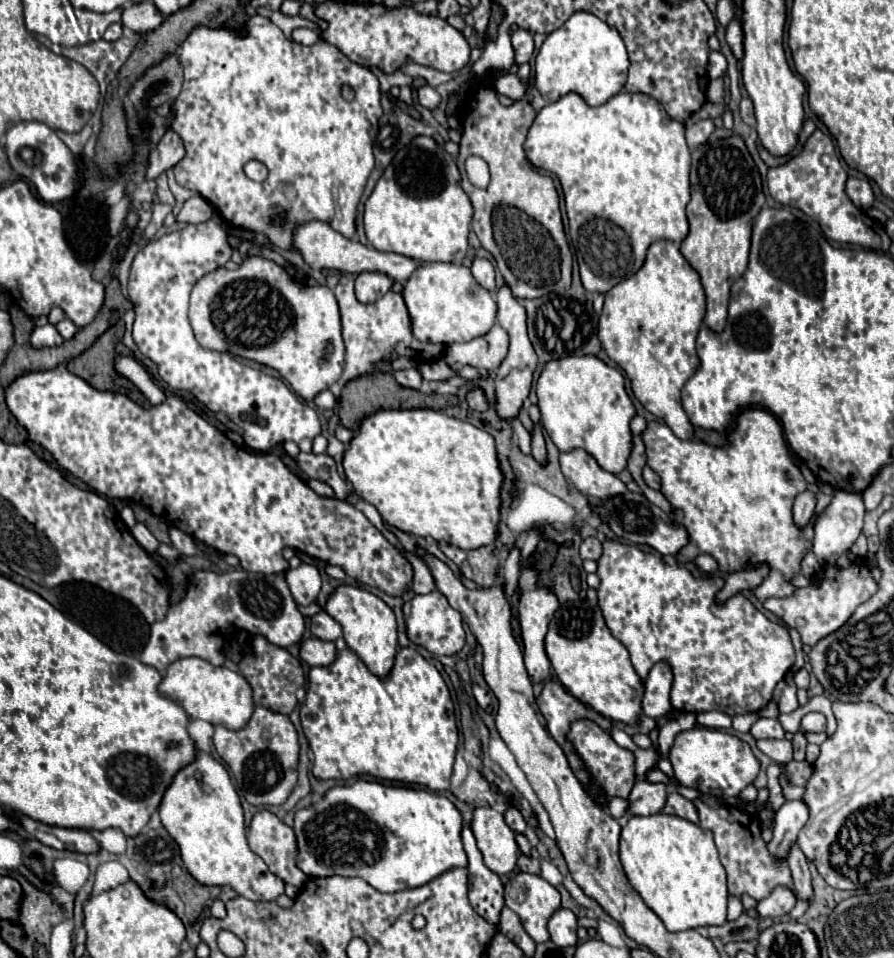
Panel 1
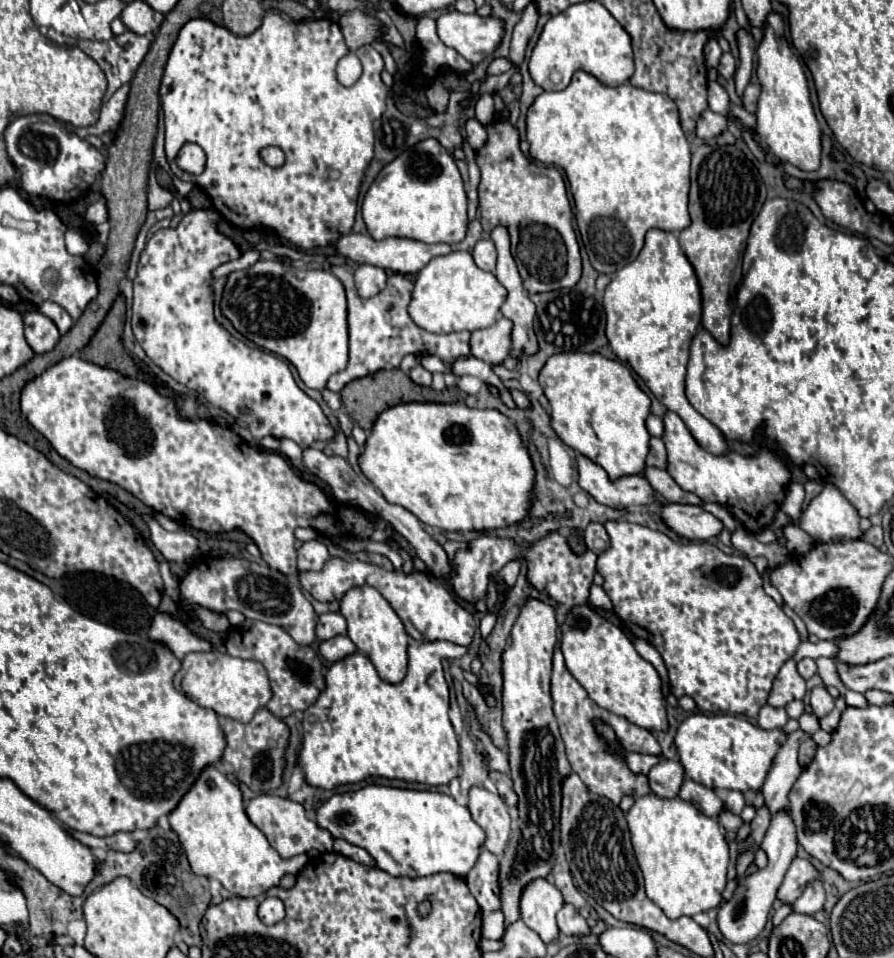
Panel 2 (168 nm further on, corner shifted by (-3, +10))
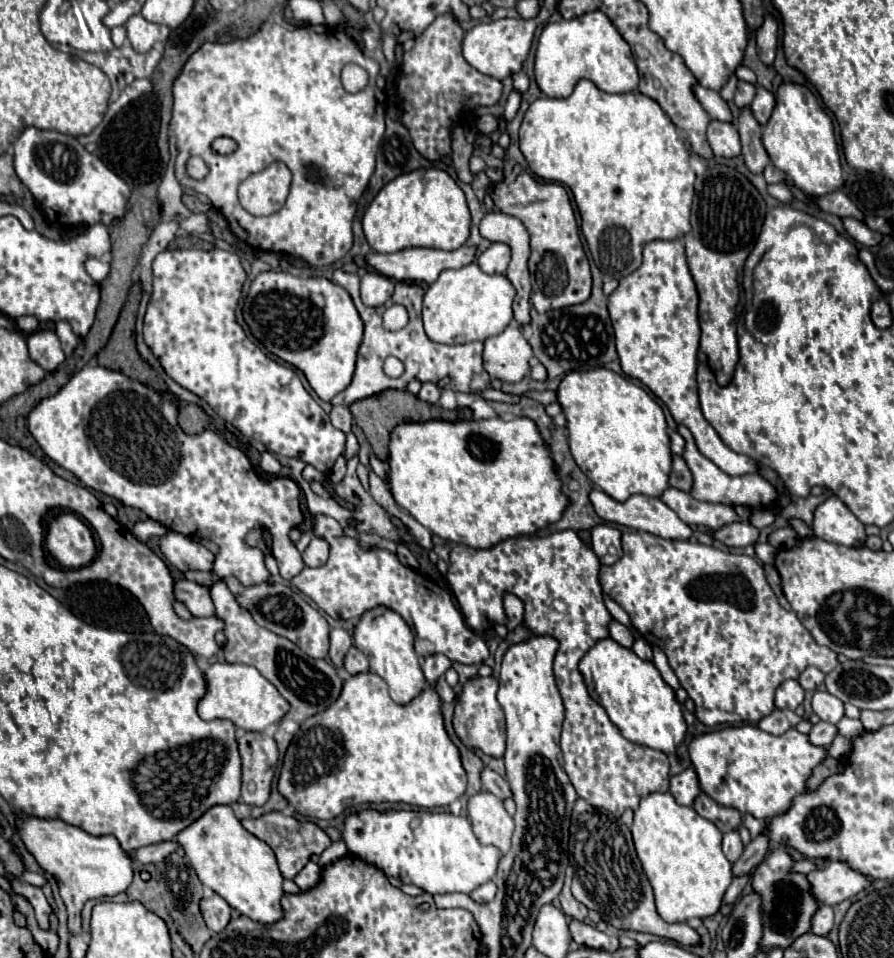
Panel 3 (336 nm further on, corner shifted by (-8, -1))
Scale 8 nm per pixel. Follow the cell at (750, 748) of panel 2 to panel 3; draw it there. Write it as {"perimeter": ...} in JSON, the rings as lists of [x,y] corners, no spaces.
{"perimeter":[[[745,724],[697,736],[689,744],[689,756],[701,790],[719,806],[767,820],[791,808],[793,798],[807,790],[805,782],[813,774],[813,768],[817,768],[829,752],[823,746],[811,744],[809,734],[801,734],[797,728],[773,736],[755,724]]]}

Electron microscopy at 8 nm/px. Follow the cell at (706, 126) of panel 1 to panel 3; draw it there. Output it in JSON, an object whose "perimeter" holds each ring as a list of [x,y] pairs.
{"perimeter":[[[711,120],[709,128],[707,128],[707,140],[709,140],[709,146],[713,148],[715,156],[735,158],[741,154],[741,142],[739,142],[739,132],[737,132],[735,124]]]}

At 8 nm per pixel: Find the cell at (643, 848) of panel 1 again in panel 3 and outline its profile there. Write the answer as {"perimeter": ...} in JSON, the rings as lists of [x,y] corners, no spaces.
{"perimeter":[[[655,792],[641,798],[635,810],[633,844],[641,866],[655,890],[657,912],[667,922],[707,918],[719,912],[723,892],[731,884],[731,862],[721,850],[723,834],[711,820],[701,818],[693,808],[675,802],[671,792]]]}

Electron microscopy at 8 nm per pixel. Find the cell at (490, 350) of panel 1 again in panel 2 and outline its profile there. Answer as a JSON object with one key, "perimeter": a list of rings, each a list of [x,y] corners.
{"perimeter":[[[500,317],[486,329],[476,329],[470,337],[470,353],[486,363],[500,365],[510,355],[510,319]]]}

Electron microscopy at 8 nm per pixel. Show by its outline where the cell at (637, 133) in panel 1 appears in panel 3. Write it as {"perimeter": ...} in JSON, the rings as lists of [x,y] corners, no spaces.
{"perimeter":[[[581,80],[575,86],[575,90],[573,90],[573,94],[569,98],[547,98],[547,96],[537,98],[529,106],[529,110],[525,112],[523,124],[519,128],[519,148],[521,148],[521,154],[525,156],[525,160],[529,164],[529,170],[533,174],[537,174],[543,180],[553,178],[555,182],[561,182],[563,186],[569,186],[571,188],[579,214],[581,214],[581,232],[583,232],[583,236],[587,240],[587,246],[591,250],[591,256],[593,256],[597,268],[605,276],[611,276],[611,278],[617,278],[617,280],[629,276],[633,270],[639,268],[639,264],[641,264],[641,250],[643,250],[643,246],[647,242],[683,238],[691,230],[691,226],[689,226],[689,212],[691,212],[691,200],[693,200],[695,172],[691,170],[691,164],[689,164],[689,152],[685,148],[685,142],[681,138],[677,138],[677,128],[667,118],[667,114],[661,110],[661,106],[655,100],[643,96],[641,92],[607,94],[607,92],[599,90],[591,80]]]}

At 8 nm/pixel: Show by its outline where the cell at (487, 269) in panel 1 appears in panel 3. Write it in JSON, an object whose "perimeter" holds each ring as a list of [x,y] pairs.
{"perimeter":[[[495,242],[477,258],[477,264],[487,274],[505,274],[509,260],[511,260],[511,248],[507,244]]]}

